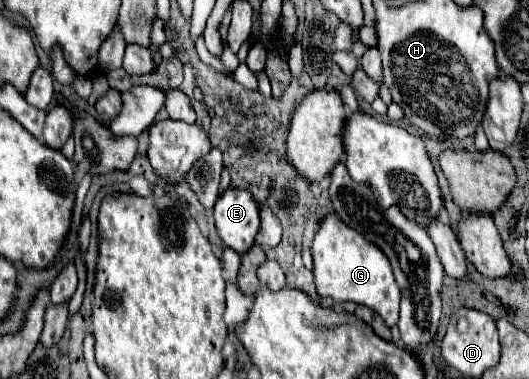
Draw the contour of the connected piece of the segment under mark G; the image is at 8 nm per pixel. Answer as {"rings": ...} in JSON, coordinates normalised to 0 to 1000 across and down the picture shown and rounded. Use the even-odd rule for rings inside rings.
{"rings":[[[620,562],[605,578],[605,599],[590,636],[590,678],[594,678],[594,747],[597,768],[609,784],[628,784],[631,794],[669,794],[703,810],[718,826],[733,863],[752,852],[756,821],[756,763],[741,726],[733,678],[711,652],[696,641],[688,620],[665,609],[631,562]]]}

